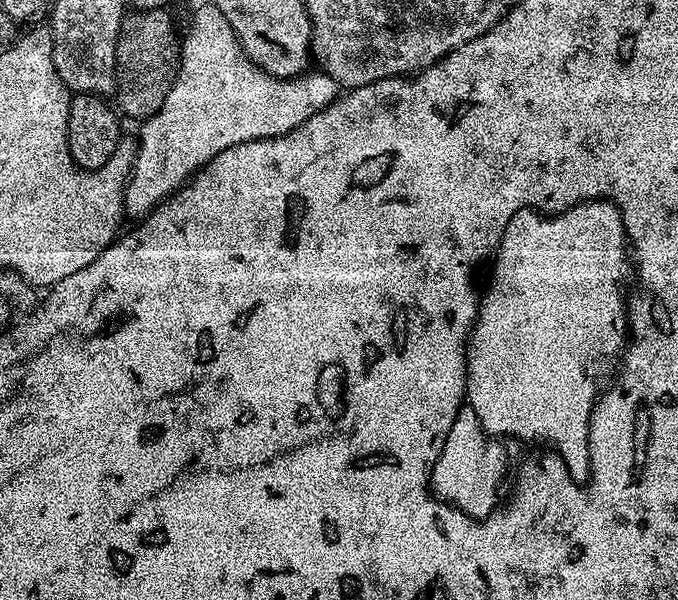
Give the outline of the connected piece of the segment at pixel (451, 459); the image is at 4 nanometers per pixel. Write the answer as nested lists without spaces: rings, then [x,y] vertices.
[[[461,406],[454,418],[454,426],[450,426],[450,434],[444,439],[442,454],[438,454],[432,468],[429,487],[435,499],[457,508],[472,520],[487,520],[497,511],[496,495],[508,468],[508,456],[500,444],[503,443],[484,431],[472,408]]]

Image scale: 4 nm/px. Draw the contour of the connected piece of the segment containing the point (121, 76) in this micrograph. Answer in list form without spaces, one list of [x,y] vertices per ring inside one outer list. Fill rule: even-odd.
[[[163,8],[154,10],[132,10],[125,15],[118,42],[116,43],[116,86],[115,103],[125,117],[143,122],[162,110],[162,102],[166,102],[166,94],[176,81],[180,69],[181,37],[172,25],[171,11]]]

